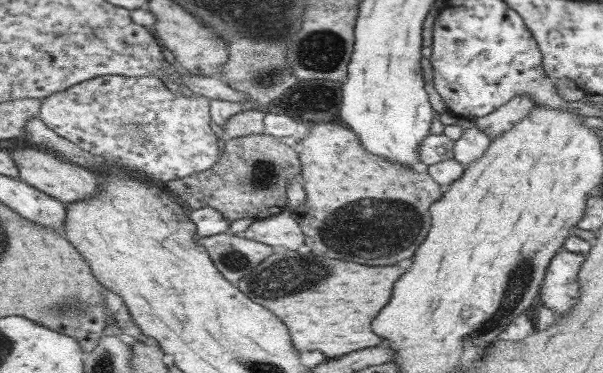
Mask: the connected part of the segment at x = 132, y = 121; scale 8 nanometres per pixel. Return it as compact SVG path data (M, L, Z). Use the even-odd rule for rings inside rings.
M107 75L102 77L95 77L95 79L84 81L79 85L73 86L66 91L55 93L50 97L42 99L43 106L40 110L39 117L42 121L51 127L56 133L59 133L62 137L69 139L79 145L82 149L92 152L96 157L102 158L108 165L120 166L132 170L136 175L140 175L142 178L146 178L154 183L160 183L166 185L167 182L172 180L179 180L187 178L192 174L198 174L209 170L214 167L221 158L220 150L222 149L222 140L219 138L214 129L212 129L211 119L211 99L205 96L196 95L188 96L180 94L180 92L170 91L166 87L166 83L158 76L145 75L144 77L126 77L120 75Z

